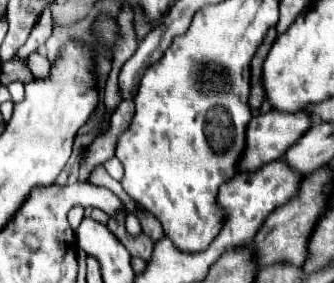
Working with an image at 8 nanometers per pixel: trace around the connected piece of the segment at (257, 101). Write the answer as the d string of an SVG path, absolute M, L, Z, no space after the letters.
M271 27L263 39L263 45L259 45L259 49L251 61L251 109L253 109L253 113L259 113L263 99L265 99L263 81L261 81L261 67L263 67L263 61L267 57L267 51L271 49L275 37L277 37L277 31L275 31L275 27Z

